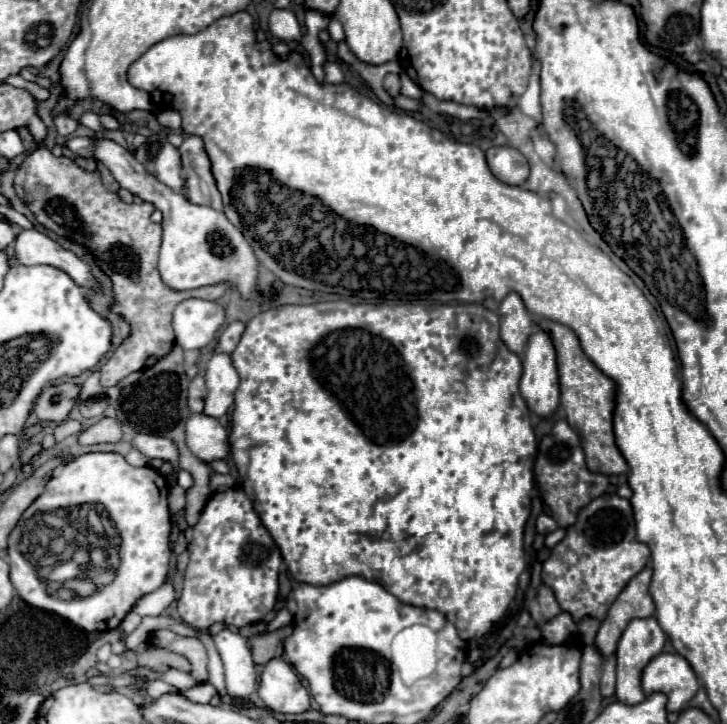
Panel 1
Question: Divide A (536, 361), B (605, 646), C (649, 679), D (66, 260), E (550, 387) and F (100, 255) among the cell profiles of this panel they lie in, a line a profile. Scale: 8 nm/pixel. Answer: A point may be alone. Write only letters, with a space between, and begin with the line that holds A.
A E
B
C
D
F

